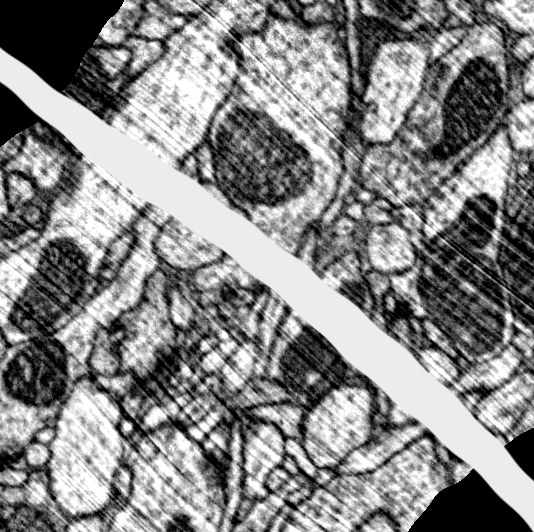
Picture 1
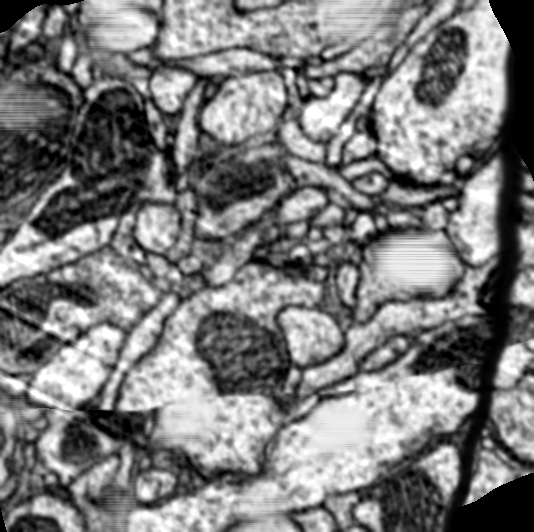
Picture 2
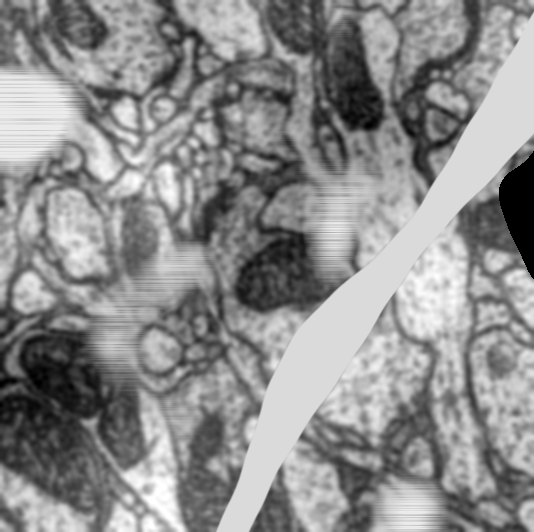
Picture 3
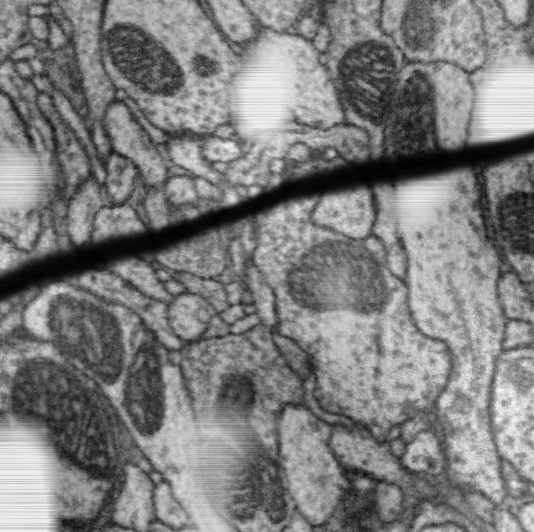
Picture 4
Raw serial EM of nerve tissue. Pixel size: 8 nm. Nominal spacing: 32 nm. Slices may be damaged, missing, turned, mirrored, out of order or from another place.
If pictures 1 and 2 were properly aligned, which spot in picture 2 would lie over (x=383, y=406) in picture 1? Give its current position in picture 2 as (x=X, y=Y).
(x=192, y=101)

